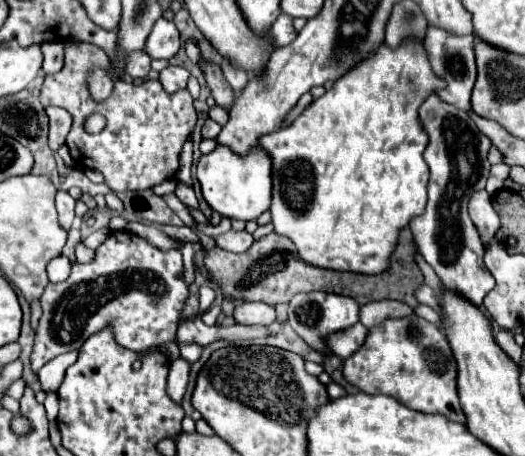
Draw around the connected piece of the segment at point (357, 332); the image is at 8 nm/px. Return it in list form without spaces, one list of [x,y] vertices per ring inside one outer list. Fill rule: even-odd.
[[[357,322],[357,324],[353,324],[353,328],[329,334],[325,338],[325,344],[339,358],[349,358],[365,342],[365,334],[367,334],[367,328],[363,328],[363,324]]]

